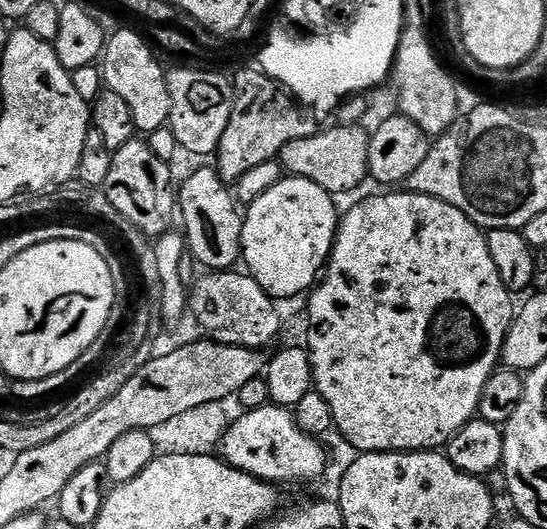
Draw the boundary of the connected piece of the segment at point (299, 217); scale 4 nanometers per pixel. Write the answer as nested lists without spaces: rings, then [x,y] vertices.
[[[284,176],[280,180],[280,184],[276,184],[276,188],[268,188],[268,192],[264,192],[264,196],[260,196],[255,202],[249,203],[245,207],[244,217],[242,220],[242,256],[241,261],[246,262],[245,269],[250,277],[256,280],[256,284],[260,284],[260,288],[264,288],[264,292],[268,292],[271,298],[275,300],[283,300],[282,298],[294,298],[297,294],[305,295],[319,281],[320,275],[323,273],[324,267],[330,260],[330,253],[334,251],[334,238],[338,234],[338,224],[340,221],[340,210],[334,207],[335,199],[324,188],[320,188],[320,184],[312,184],[312,180],[307,178],[296,178],[293,176]]]

